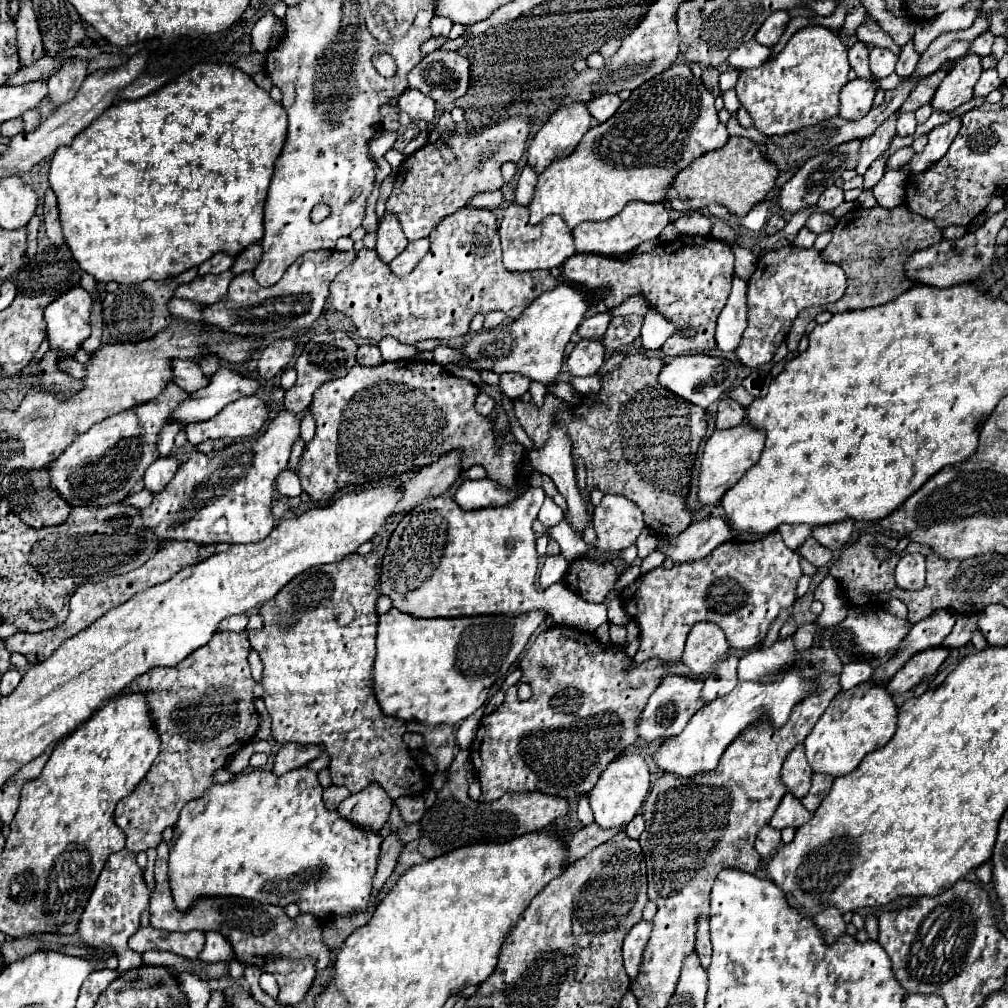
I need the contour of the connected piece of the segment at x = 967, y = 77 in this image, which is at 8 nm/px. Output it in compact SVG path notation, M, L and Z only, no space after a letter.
M967 54L965 58L961 58L937 88L931 100L933 110L953 112L957 106L969 102L973 98L973 86L979 80L981 72L983 70L979 56Z

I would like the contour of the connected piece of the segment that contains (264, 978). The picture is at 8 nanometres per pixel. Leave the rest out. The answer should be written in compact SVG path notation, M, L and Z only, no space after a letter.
M261 974L259 976L259 986L265 994L269 994L271 998L277 998L277 982L273 974Z

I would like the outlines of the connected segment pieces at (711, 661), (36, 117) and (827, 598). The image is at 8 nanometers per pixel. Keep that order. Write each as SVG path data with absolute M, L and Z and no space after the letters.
M699 622L691 628L687 636L681 660L693 670L693 674L705 676L717 662L725 658L727 650L729 644L723 630L717 624Z
M27 110L21 118L23 118L23 122L25 122L25 132L33 132L33 130L39 126L39 122L41 122L39 110Z
M827 576L819 584L819 588L815 592L815 600L823 602L823 606L825 606L821 616L815 620L815 624L819 624L819 628L831 628L845 620L845 616L849 612L847 600L833 576Z

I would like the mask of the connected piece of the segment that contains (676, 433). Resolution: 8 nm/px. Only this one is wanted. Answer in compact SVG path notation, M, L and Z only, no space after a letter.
M631 354L617 368L603 374L601 392L585 396L577 408L551 396L545 396L541 408L521 400L515 400L513 406L535 448L547 442L551 418L557 416L559 408L557 418L571 436L573 458L583 458L585 462L587 486L597 484L605 494L621 494L635 502L645 514L645 526L655 534L679 536L693 518L687 508L687 492L699 442L707 434L707 420L703 408L659 388L657 376L661 368L659 358Z

